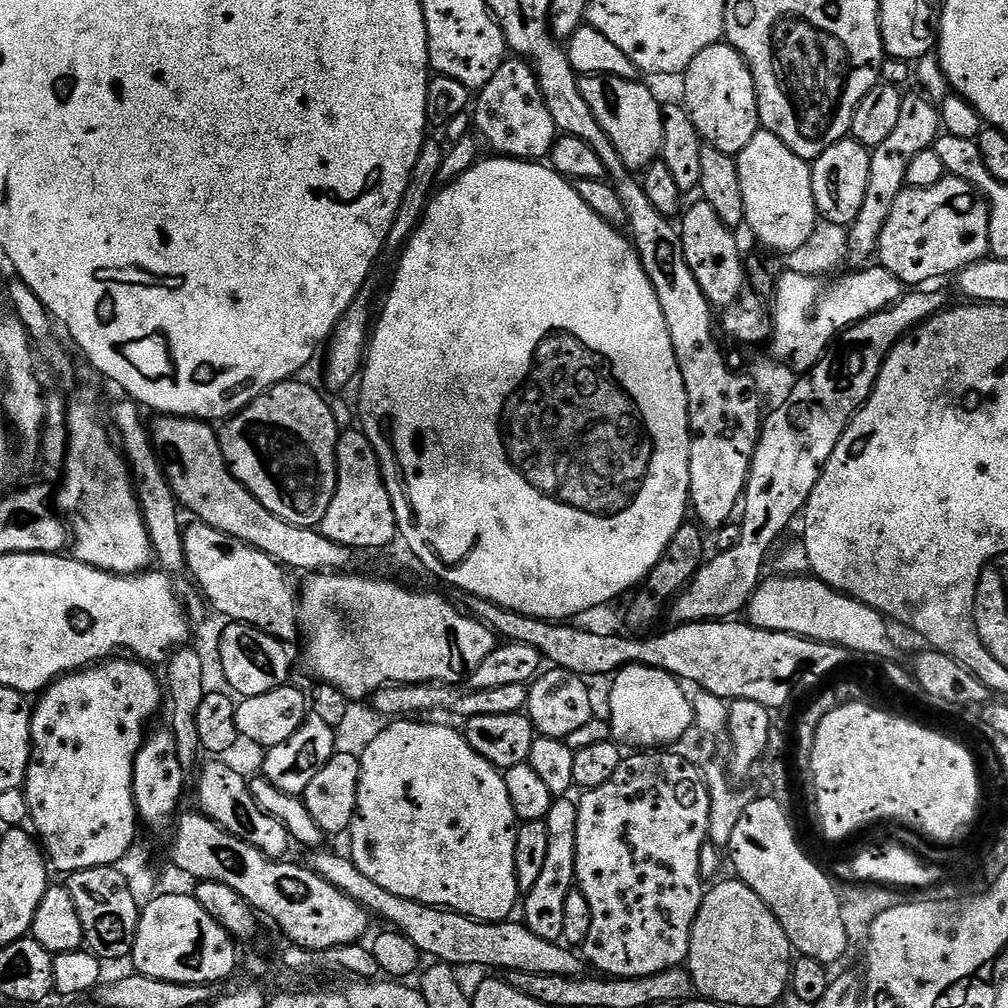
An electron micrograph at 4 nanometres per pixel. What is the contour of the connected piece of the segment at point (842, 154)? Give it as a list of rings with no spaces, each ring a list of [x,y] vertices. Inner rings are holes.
[[[845,138],[834,146],[830,146],[821,156],[816,157],[811,165],[812,189],[814,202],[821,221],[829,220],[832,226],[850,226],[858,218],[858,210],[862,210],[862,202],[866,199],[866,186],[870,182],[869,149],[863,148],[857,140]]]

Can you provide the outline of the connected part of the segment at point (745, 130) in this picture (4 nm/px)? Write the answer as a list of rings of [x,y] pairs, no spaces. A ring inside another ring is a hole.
[[[721,42],[702,50],[702,54],[698,54],[698,58],[694,58],[694,62],[690,62],[688,71],[683,73],[683,80],[684,97],[682,97],[682,103],[688,109],[700,139],[705,144],[722,150],[722,154],[739,157],[740,152],[746,150],[746,146],[750,146],[750,138],[754,138],[754,134],[761,131],[762,128],[756,87],[754,86],[754,78],[748,69],[748,63],[741,58],[738,50],[732,48],[731,44]]]

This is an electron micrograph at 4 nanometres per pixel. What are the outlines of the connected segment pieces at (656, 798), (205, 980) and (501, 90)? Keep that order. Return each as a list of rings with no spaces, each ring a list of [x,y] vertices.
[[[636,750],[633,756],[625,755],[621,759],[618,770],[614,770],[614,778],[610,782],[602,782],[602,786],[589,788],[579,797],[578,830],[576,831],[576,884],[579,891],[586,894],[590,902],[590,915],[594,918],[590,922],[590,938],[582,946],[582,956],[589,965],[592,964],[597,973],[609,978],[622,976],[653,976],[665,972],[667,968],[681,967],[687,961],[688,947],[692,937],[692,927],[696,921],[698,910],[704,901],[706,881],[699,872],[699,851],[709,839],[710,824],[710,794],[705,783],[705,773],[699,767],[686,762],[685,758],[678,758],[667,750]]]
[[[159,894],[140,913],[138,934],[130,957],[142,976],[175,984],[216,986],[236,968],[237,941],[193,896]]]
[[[505,59],[498,74],[494,74],[494,78],[479,89],[474,100],[474,112],[475,108],[475,131],[485,145],[488,143],[496,151],[493,153],[497,157],[540,162],[551,153],[558,135],[556,123],[554,118],[550,118],[550,110],[546,110],[542,90],[536,81],[536,71],[527,60]]]

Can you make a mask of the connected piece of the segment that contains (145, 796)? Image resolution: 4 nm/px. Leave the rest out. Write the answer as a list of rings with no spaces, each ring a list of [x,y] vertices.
[[[171,731],[154,732],[145,739],[144,745],[136,755],[132,775],[132,795],[136,798],[136,810],[143,827],[145,824],[152,832],[167,833],[178,816],[176,807],[179,806],[180,795],[184,792],[186,773],[178,760],[178,746],[175,745]]]

